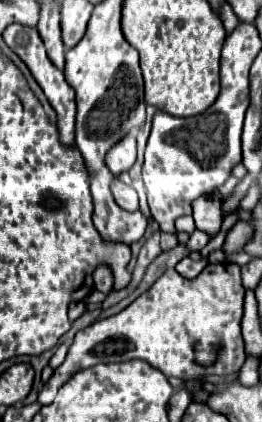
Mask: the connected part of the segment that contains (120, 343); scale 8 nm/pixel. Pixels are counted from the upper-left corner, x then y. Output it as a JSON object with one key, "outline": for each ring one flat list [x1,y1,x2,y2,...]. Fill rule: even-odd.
{"outline":[[208,263,194,279,182,277,176,269,166,269,164,275,124,311,100,319,76,333,64,363,54,369,52,377,40,389,38,403,50,405,56,397,56,391,82,369,94,367,98,363,118,363,128,359,144,359,160,369,166,377,184,377,186,389,194,393,194,401,206,401,208,393,200,389,196,377,208,373,232,375,238,373,240,363,244,363,246,351,240,333,242,303,244,285,240,279,240,267,236,263],[198,341,210,341,218,345,216,361,208,367,196,363,194,343]]}

